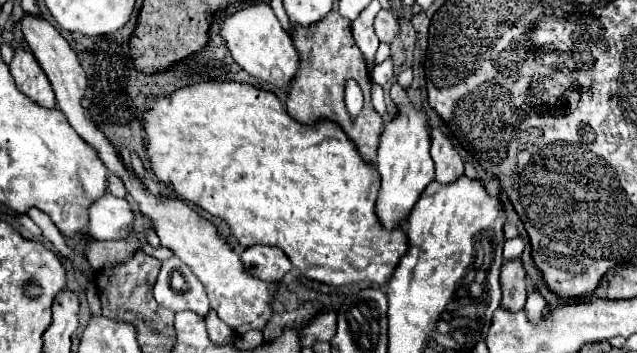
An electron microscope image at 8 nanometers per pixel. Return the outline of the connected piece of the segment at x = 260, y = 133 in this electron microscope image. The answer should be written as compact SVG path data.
M203 82L159 98L143 118L147 152L155 176L171 184L179 198L189 200L211 216L223 218L239 244L267 244L281 248L305 278L343 286L369 282L383 286L409 250L403 228L387 230L377 214L379 172L365 162L357 146L333 120L299 124L289 116L273 92L239 82Z

